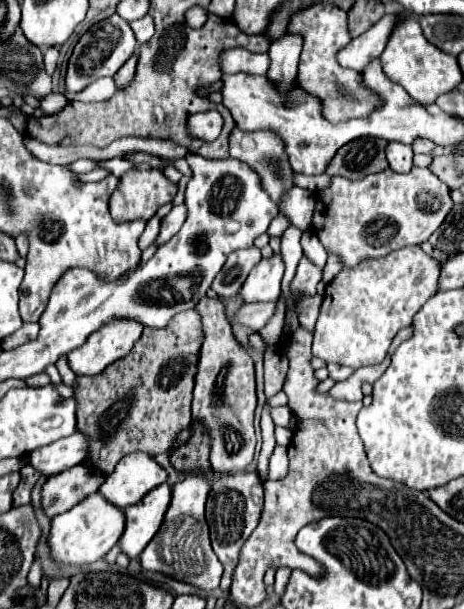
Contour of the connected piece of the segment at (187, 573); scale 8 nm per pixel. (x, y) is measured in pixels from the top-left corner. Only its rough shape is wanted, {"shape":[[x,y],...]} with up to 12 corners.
{"shape":[[211,479],[173,485],[163,529],[141,565],[203,591],[223,567],[211,549]]}

